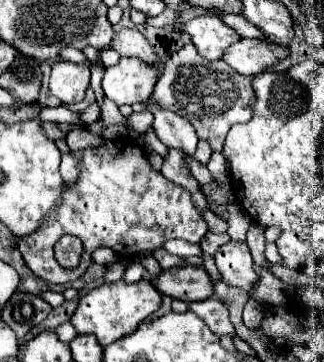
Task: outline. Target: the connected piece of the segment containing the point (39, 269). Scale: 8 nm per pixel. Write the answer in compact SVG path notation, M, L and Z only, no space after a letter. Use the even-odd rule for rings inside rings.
M130 137L104 139L100 147L86 147L72 151L78 161L80 177L74 185L66 185L62 203L54 207L54 215L34 231L34 235L18 237L18 251L34 275L48 283L68 283L80 279L92 263L92 253L100 247L112 249L118 257L134 257L138 253L152 253L164 245L166 239L184 239L200 243L208 227L194 207L190 195L154 171L144 149L130 141ZM62 235L74 235L82 241L84 251L76 269L62 269L54 259L54 243Z

